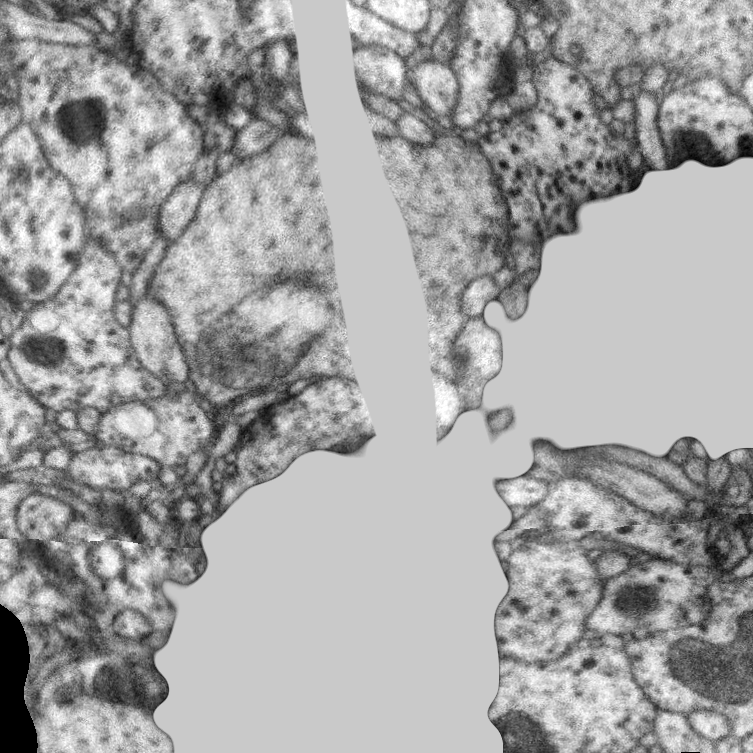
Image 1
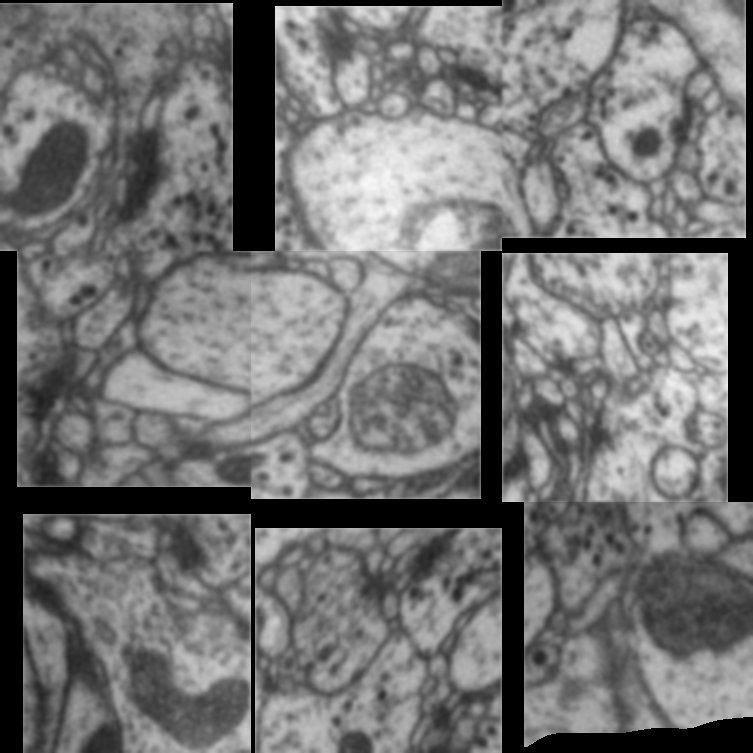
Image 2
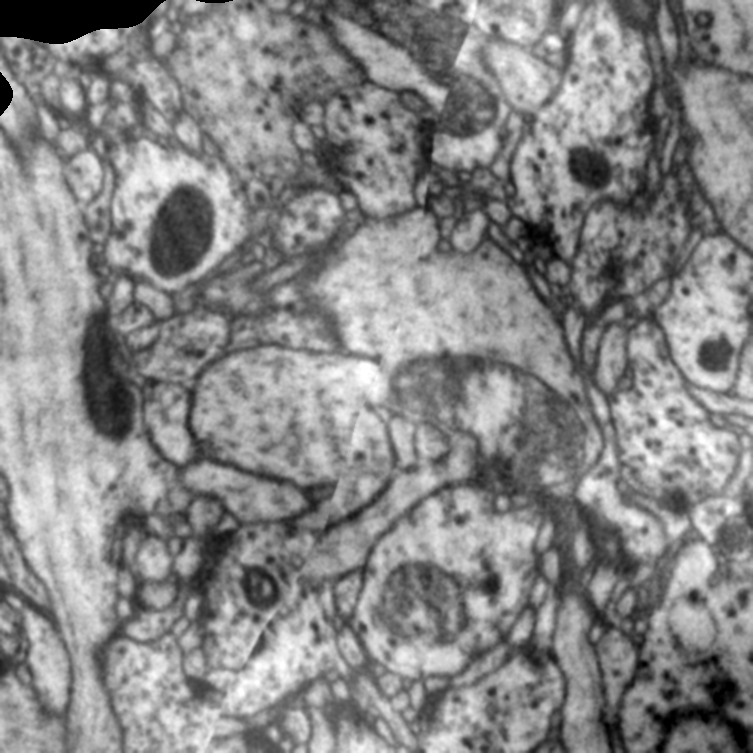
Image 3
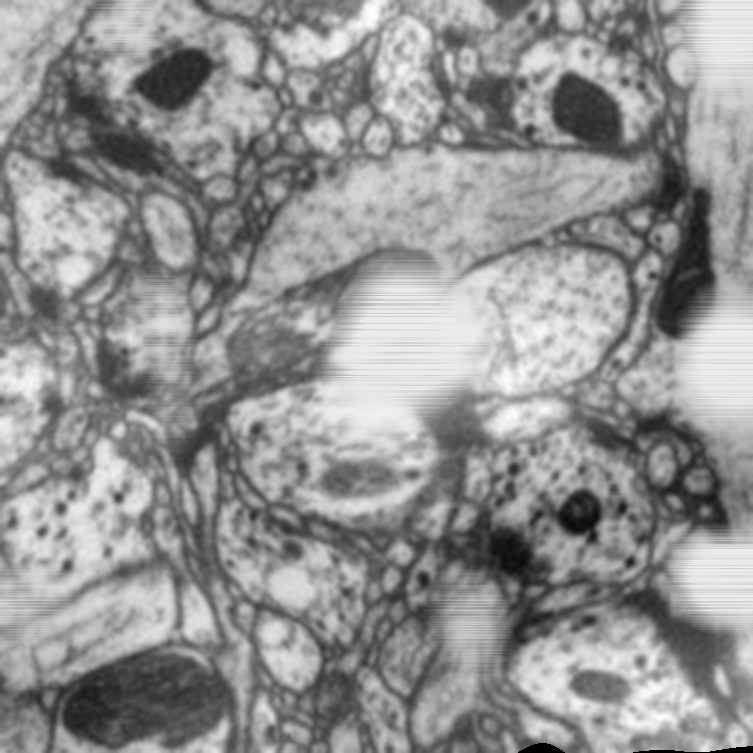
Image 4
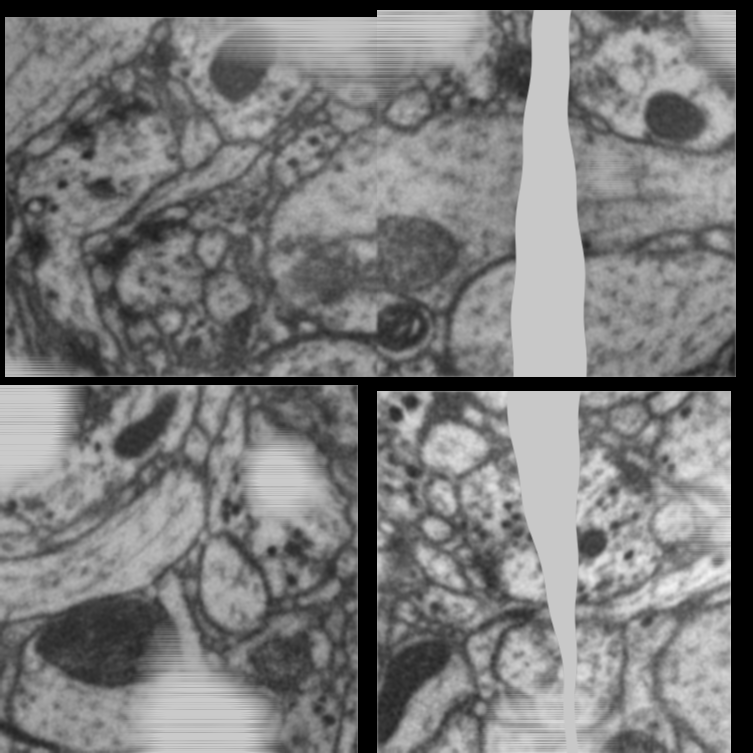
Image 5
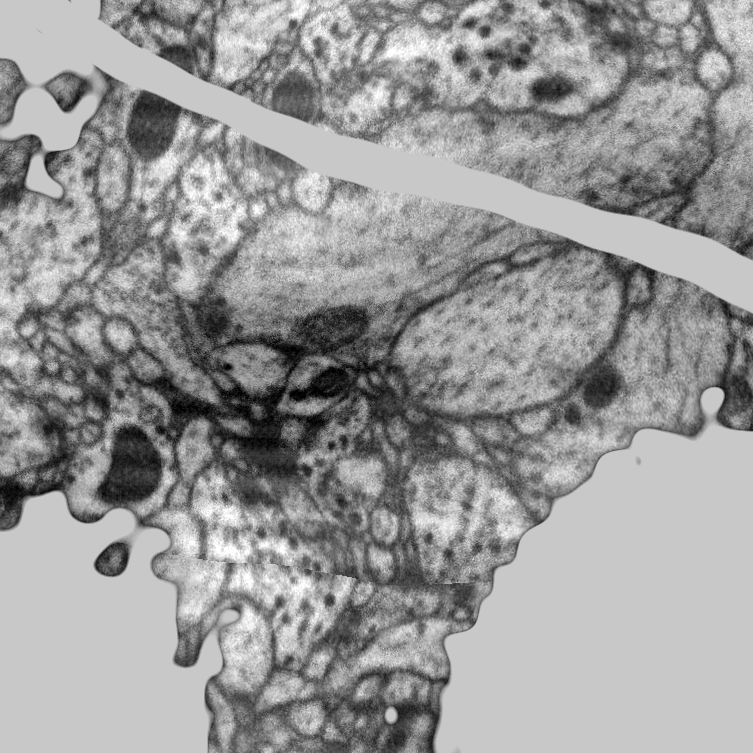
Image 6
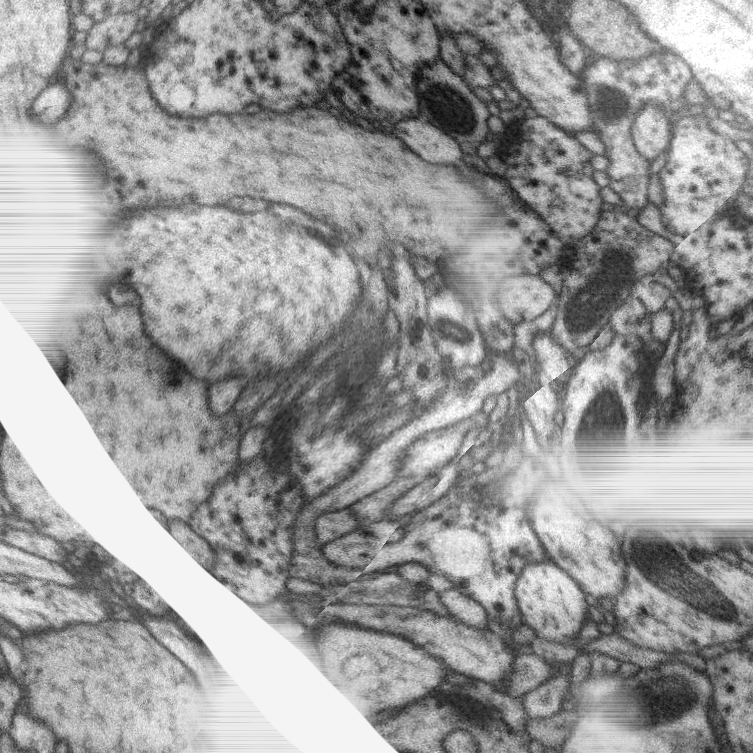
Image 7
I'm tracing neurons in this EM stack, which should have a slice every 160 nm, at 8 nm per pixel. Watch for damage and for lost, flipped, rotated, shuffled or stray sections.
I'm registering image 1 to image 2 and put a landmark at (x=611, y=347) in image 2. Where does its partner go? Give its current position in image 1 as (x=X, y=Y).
(x=101, y=437)

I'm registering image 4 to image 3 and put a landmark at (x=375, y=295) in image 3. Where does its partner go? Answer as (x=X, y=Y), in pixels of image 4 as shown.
(x=443, y=218)

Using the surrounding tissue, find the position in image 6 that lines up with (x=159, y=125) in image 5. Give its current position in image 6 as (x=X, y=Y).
(x=71, y=188)

